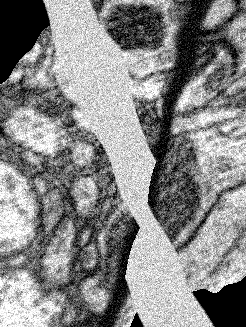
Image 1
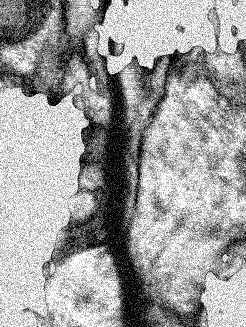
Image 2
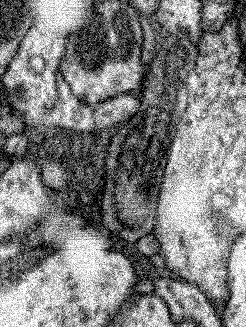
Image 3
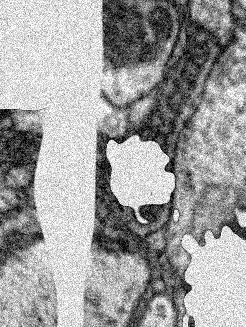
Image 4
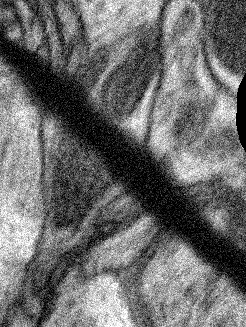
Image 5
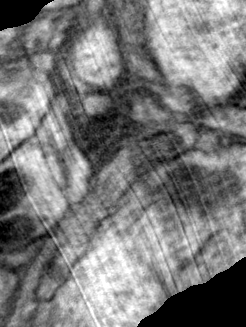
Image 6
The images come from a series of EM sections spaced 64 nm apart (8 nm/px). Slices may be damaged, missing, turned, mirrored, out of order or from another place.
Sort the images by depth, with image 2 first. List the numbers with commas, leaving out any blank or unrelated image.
2, 4, 3, 6, 5, 1

